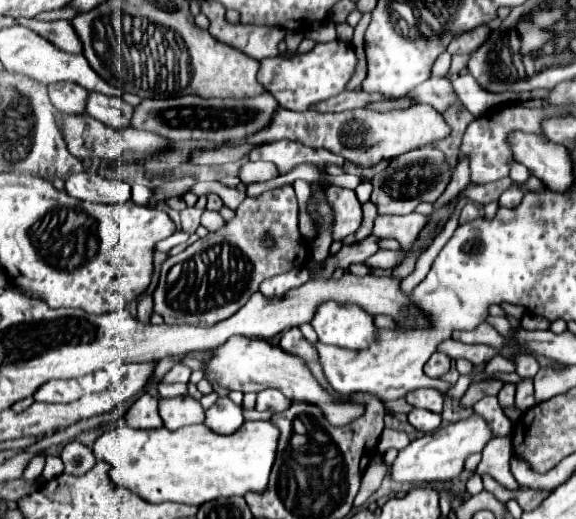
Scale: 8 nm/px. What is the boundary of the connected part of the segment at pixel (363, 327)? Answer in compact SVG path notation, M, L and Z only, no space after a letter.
M327 301L319 305L313 321L319 343L345 349L367 349L375 341L373 317L357 305L337 305Z

